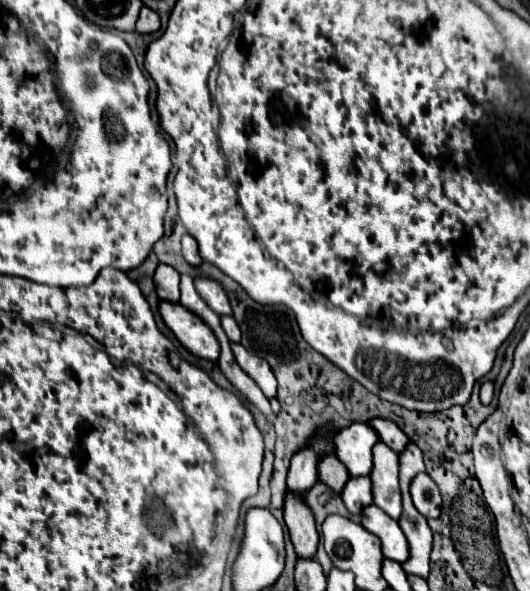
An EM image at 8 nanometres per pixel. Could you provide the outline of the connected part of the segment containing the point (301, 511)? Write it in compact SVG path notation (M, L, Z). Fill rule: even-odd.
M287 490L283 514L285 514L285 524L297 556L313 558L319 544L319 534L315 528L313 512L309 510L309 506L305 506L305 496Z

